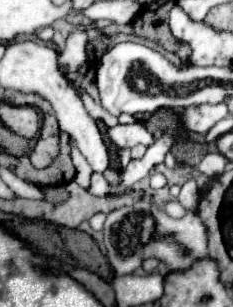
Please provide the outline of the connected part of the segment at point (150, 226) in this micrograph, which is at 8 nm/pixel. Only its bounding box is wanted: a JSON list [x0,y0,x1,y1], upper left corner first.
[105,197,209,275]

